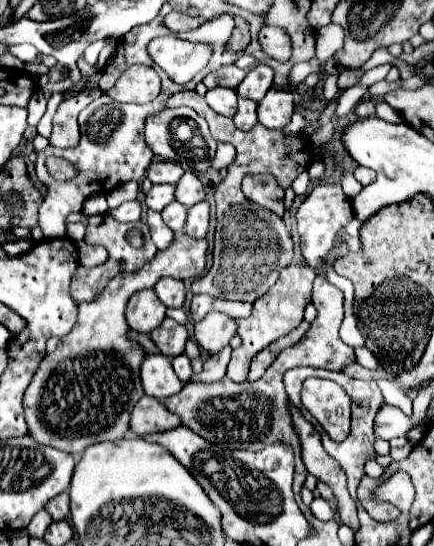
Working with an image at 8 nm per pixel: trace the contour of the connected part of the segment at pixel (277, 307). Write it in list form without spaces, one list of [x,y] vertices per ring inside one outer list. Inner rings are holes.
[[[287,266],[279,274],[279,280],[273,284],[273,288],[269,288],[259,300],[255,300],[251,316],[237,320],[237,332],[243,342],[239,348],[233,350],[233,356],[227,367],[227,378],[231,378],[233,382],[245,382],[249,372],[249,362],[257,354],[257,350],[263,350],[273,340],[285,336],[287,332],[291,332],[301,324],[303,310],[311,302],[313,280],[315,280],[315,272],[309,266]]]

